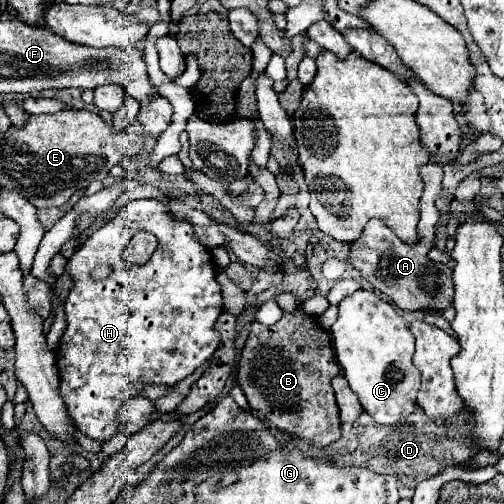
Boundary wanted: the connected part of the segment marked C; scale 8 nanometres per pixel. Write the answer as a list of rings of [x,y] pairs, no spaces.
[[[358,290],[340,302],[332,338],[336,358],[364,412],[378,424],[394,426],[406,420],[416,406],[420,372],[412,364],[414,336],[396,308],[390,302],[384,302],[376,292]]]

